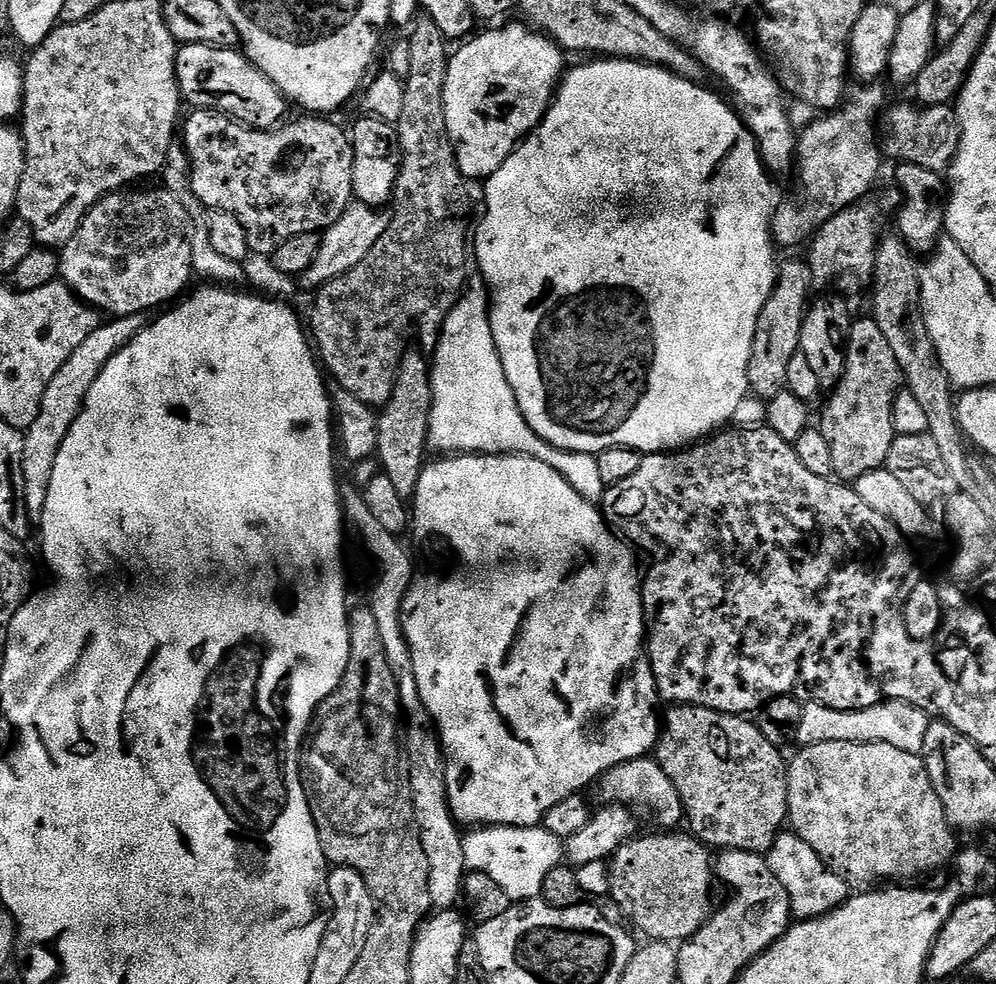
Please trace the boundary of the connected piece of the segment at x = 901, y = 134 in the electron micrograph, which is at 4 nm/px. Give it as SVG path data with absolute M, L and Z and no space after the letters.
M896 104L893 108L891 105L887 109L883 117L884 130L882 126L883 155L900 164L913 164L922 166L922 170L947 173L960 145L960 119L956 117L955 107L946 104L912 104Z

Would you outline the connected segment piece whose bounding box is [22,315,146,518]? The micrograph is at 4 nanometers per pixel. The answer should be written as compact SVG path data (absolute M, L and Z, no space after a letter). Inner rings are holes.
M143 315L122 316L113 319L111 322L101 323L99 328L94 329L70 354L70 358L54 374L50 386L46 386L46 394L42 398L42 406L38 410L38 418L24 432L24 461L22 462L22 474L26 478L26 506L28 513L33 518L39 517L46 506L46 494L50 486L50 474L54 470L54 458L58 458L58 450L66 438L66 434L74 426L78 414L84 408L84 399L94 386L94 382L110 358L114 358L126 345L146 327L146 320ZM112 323L112 324L108 324Z

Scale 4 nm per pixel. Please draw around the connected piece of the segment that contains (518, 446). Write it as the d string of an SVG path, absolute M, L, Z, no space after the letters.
M469 279L460 300L446 318L434 355L436 361L433 359L430 364L432 413L428 427L428 447L433 453L529 456L546 462L550 470L558 470L582 498L603 501L606 486L598 474L595 455L550 446L550 442L538 438L538 434L530 430L526 418L522 418L522 410L518 410L514 390L510 390L492 337L490 292L483 279Z

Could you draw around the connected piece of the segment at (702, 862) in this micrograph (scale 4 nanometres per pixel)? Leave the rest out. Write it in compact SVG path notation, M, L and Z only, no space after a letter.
M660 834L664 836L648 836L633 838L622 845L610 858L608 864L608 886L610 900L613 900L628 915L628 920L649 941L662 944L679 945L689 940L712 915L712 884L714 885L714 864L708 855L709 849L701 844L695 836L672 836L676 834Z

